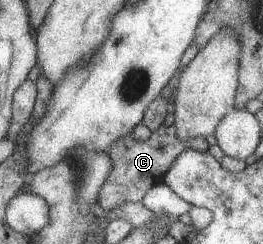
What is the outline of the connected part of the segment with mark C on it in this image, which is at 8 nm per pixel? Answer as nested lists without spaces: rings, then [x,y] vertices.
[[[174,124],[162,125],[143,142],[132,138],[132,135],[120,138],[108,152],[113,160],[113,168],[100,190],[99,206],[107,213],[126,202],[142,203],[150,188],[162,181],[174,161],[184,150],[190,149],[190,146],[192,140],[180,140]]]

